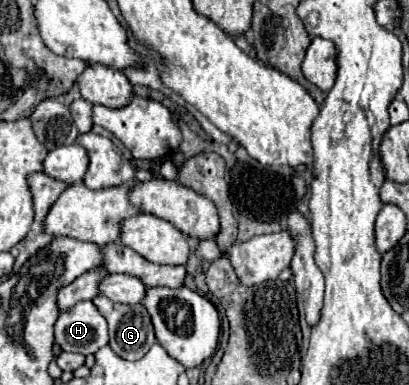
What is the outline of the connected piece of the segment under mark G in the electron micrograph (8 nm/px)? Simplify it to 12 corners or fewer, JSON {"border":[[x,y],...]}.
{"border":[[96,296],[110,328],[110,348],[140,360],[156,342],[142,304]]}

